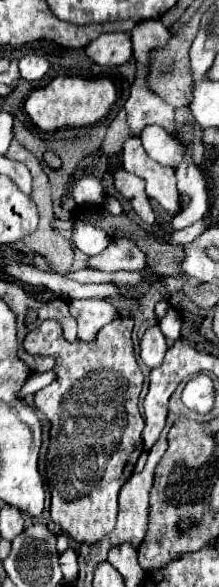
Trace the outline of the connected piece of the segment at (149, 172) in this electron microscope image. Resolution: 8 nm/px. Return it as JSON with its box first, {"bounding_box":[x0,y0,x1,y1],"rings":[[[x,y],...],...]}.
{"bounding_box":[121,137,179,215],"rings":[[[129,137],[121,151],[123,169],[141,177],[147,183],[147,195],[155,199],[165,211],[177,215],[179,207],[179,193],[177,193],[177,179],[171,167],[163,167],[155,163],[143,149],[139,137]]]}

